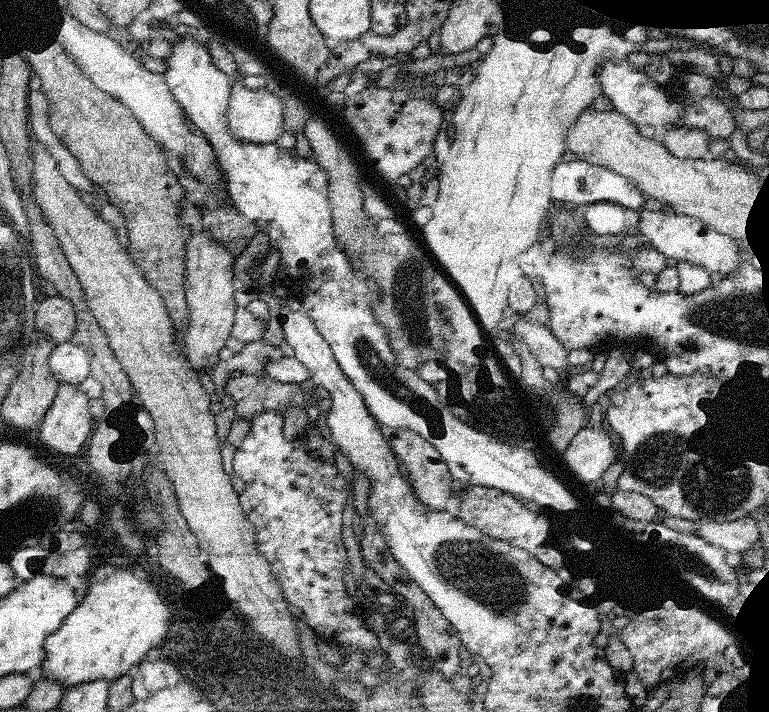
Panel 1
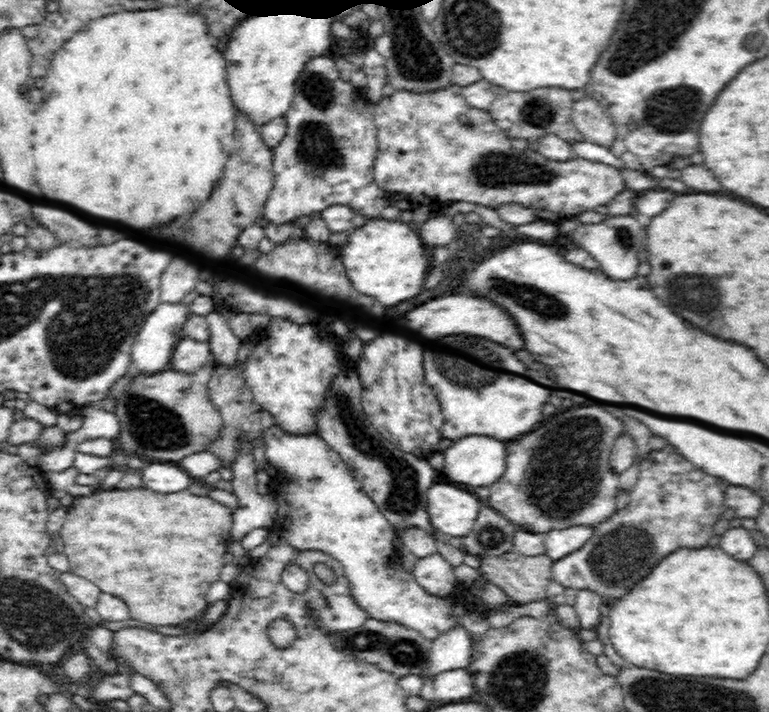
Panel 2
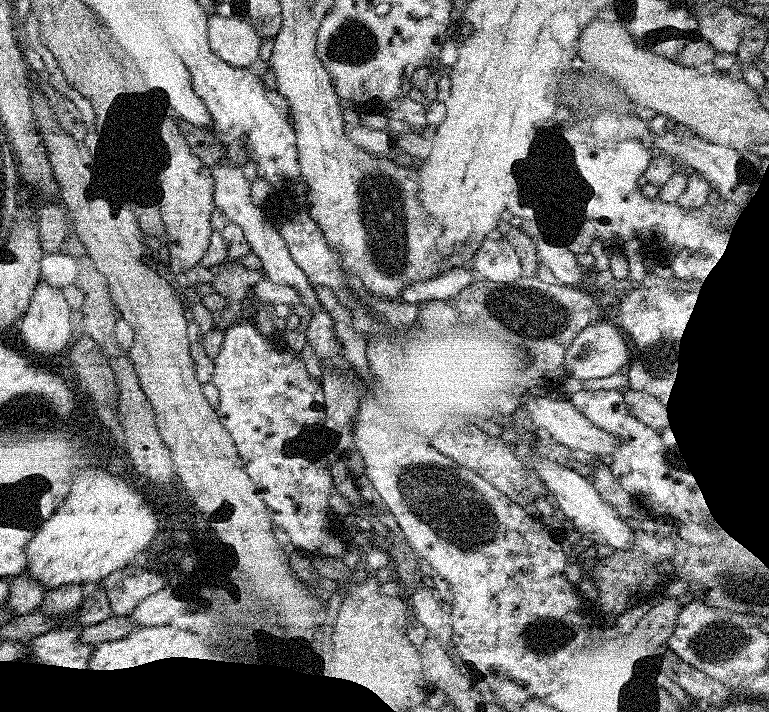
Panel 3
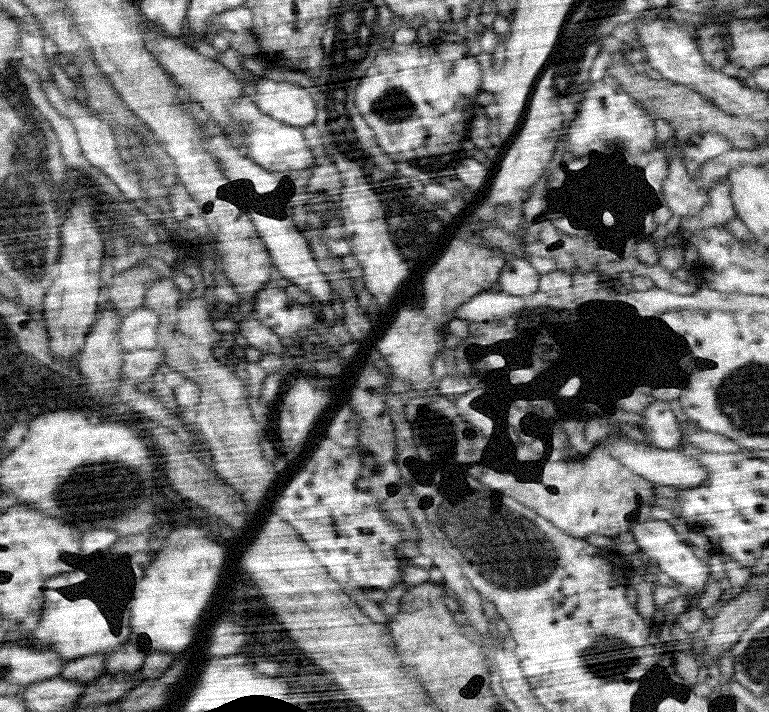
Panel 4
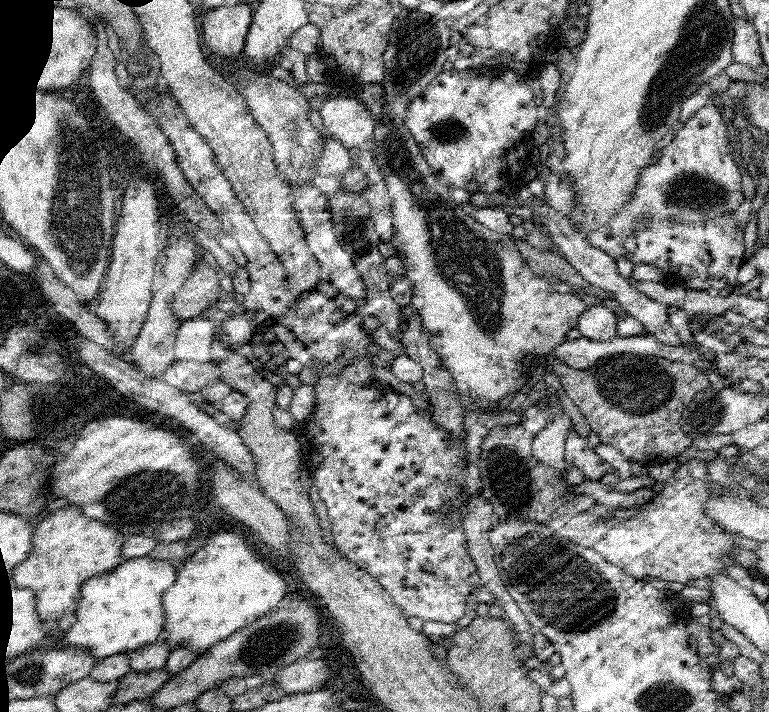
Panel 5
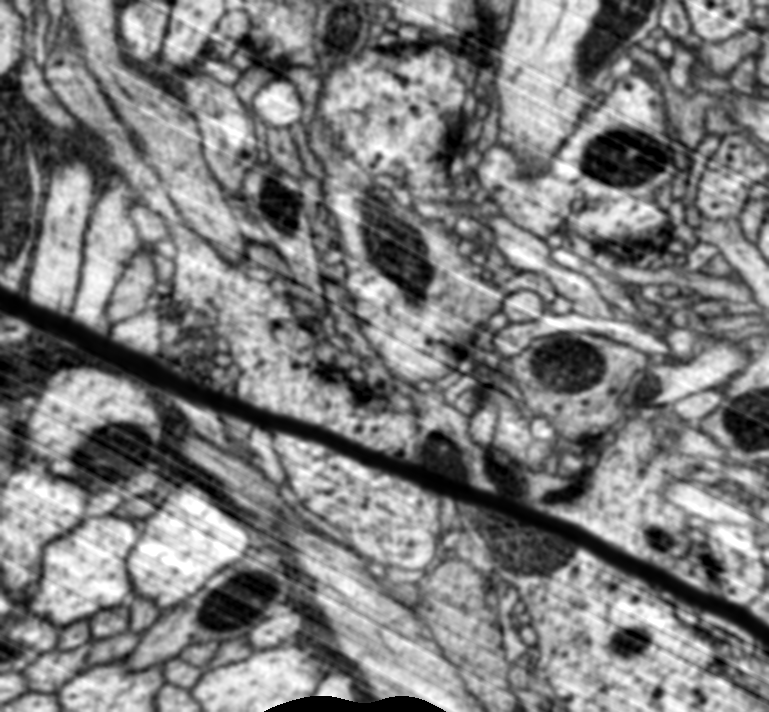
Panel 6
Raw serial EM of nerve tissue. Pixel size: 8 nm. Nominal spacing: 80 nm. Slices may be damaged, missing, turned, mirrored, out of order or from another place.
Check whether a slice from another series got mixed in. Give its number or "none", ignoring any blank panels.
2

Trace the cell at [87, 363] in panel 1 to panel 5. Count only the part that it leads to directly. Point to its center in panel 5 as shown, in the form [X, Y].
[196, 338]

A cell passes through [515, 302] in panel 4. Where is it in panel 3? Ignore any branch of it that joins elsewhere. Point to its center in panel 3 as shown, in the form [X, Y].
[454, 281]

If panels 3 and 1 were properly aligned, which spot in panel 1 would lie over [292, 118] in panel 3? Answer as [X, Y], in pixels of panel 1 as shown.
[325, 189]

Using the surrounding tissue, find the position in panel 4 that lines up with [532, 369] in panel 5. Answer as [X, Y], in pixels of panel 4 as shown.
[453, 325]

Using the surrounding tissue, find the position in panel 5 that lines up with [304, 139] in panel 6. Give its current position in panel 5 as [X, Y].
[379, 154]

